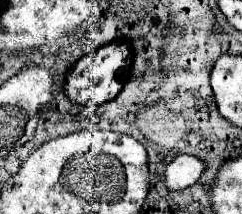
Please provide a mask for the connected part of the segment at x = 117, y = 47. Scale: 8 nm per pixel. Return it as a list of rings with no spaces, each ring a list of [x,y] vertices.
[[[115,39],[101,49],[93,53],[93,57],[83,57],[75,63],[75,67],[67,73],[65,81],[65,93],[73,103],[79,105],[101,105],[105,101],[111,101],[125,85],[125,81],[131,75],[133,65],[133,45],[129,39]]]

